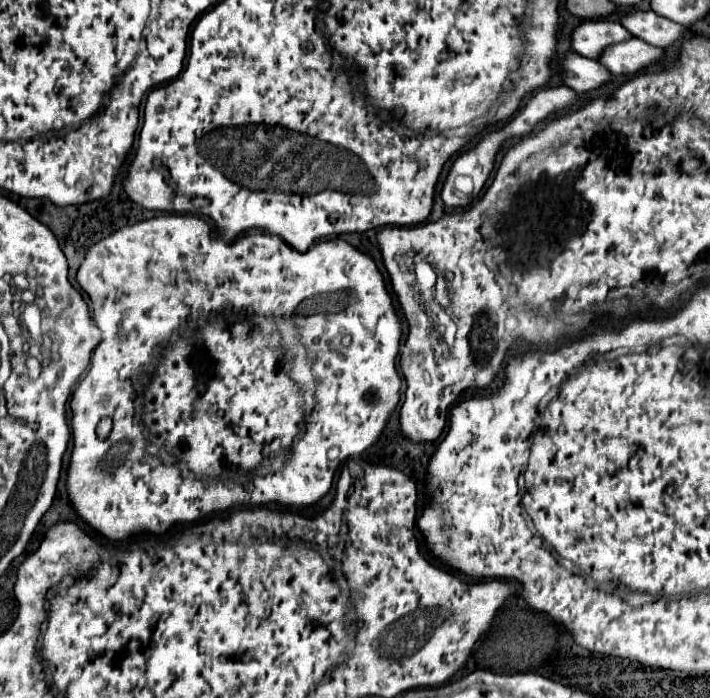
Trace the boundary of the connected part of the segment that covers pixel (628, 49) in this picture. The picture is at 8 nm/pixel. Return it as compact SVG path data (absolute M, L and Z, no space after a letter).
M631 38L627 42L619 42L615 46L609 46L599 62L615 76L633 76L657 62L661 62L663 58L663 50L655 48L647 42L643 42L641 38Z

